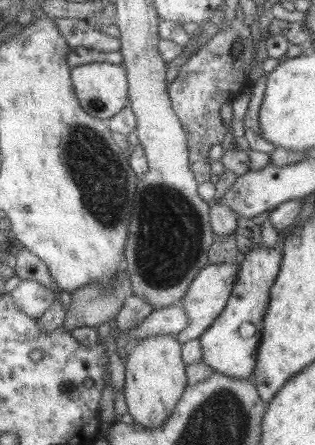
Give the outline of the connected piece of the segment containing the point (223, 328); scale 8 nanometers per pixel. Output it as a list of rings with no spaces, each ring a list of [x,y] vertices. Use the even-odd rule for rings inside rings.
[[[259,243],[248,252],[244,253],[239,258],[239,270],[233,283],[230,295],[226,301],[226,306],[218,314],[218,317],[205,329],[198,337],[200,349],[202,352],[203,361],[212,371],[216,371],[225,375],[226,377],[232,377],[233,379],[244,379],[251,381],[253,377],[253,369],[256,363],[256,352],[258,344],[261,338],[261,329],[264,314],[268,308],[269,303],[269,291],[276,279],[276,274],[280,269],[281,250],[278,245],[272,248],[264,248]],[[240,323],[252,323],[255,327],[255,332],[251,337],[244,338],[240,336],[238,332],[238,325]]]

